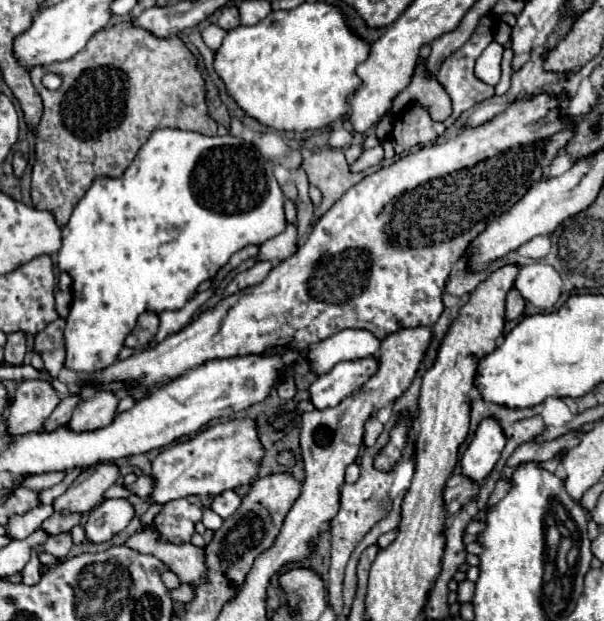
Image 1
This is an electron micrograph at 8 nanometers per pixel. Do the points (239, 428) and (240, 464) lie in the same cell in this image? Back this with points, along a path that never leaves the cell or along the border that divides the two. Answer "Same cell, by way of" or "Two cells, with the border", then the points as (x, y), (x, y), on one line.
Same cell, by way of (230, 467)

